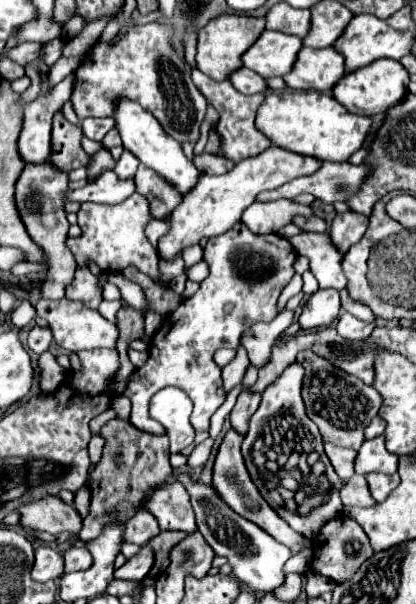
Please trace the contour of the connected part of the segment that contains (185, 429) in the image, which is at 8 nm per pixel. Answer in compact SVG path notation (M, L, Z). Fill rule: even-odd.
M163 388L163 390L157 392L157 394L153 396L153 400L151 400L151 416L153 416L157 422L163 424L165 434L169 436L169 442L171 442L171 452L181 452L181 450L187 448L189 444L193 444L195 428L191 428L191 422L189 422L191 410L193 410L191 400L189 400L179 388Z

